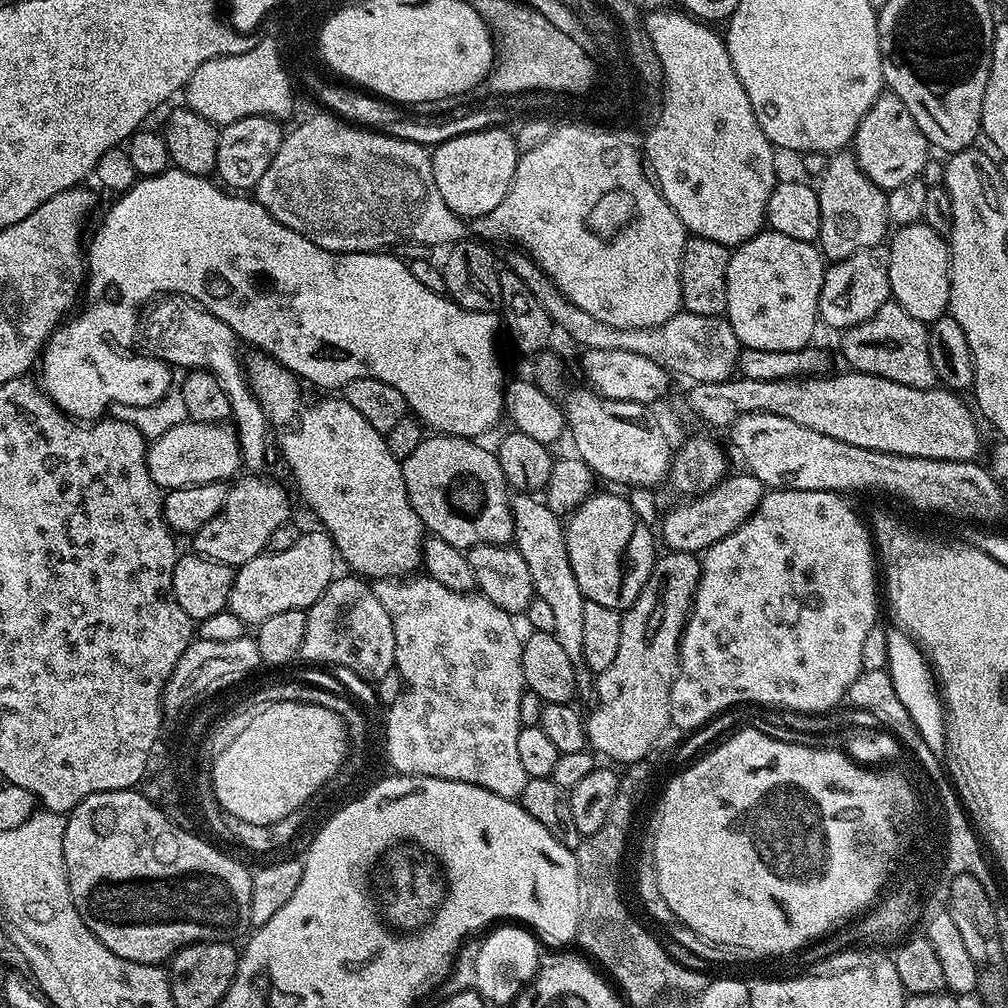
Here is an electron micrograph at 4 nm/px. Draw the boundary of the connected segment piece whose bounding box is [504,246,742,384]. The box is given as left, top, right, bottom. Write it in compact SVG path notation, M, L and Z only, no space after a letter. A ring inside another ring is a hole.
M508 246L504 252L507 271L518 274L526 286L542 302L542 310L550 314L553 325L560 328L584 350L630 350L658 362L667 372L689 376L689 381L698 384L713 384L729 379L737 371L742 345L724 316L703 316L683 310L676 313L656 328L619 328L606 322L598 322L594 314L586 314L574 306L558 290L558 286L543 272L527 252L516 246Z

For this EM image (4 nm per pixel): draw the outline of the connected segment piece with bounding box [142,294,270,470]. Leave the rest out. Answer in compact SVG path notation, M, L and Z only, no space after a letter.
M161 295L147 305L142 316L142 336L148 348L160 360L173 364L183 370L204 368L213 372L222 382L222 388L230 398L230 420L236 429L240 443L240 458L245 469L260 470L268 460L268 440L270 444L270 425L258 398L248 385L248 373L244 371L244 360L240 356L241 341L236 332L222 322L210 310L189 296Z

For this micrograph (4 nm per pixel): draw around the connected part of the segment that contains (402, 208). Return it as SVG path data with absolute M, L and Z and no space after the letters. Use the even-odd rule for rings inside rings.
M320 110L317 116L312 116L309 120L302 121L293 132L289 131L287 135L285 135L282 146L278 146L278 154L274 154L274 162L267 168L266 174L262 174L262 178L255 186L254 198L275 220L282 222L286 226L290 226L290 230L298 230L298 234L310 238L310 242L314 242L318 246L322 246L331 252L374 252L377 250L388 250L391 249L391 244L400 246L405 242L426 244L429 246L435 246L435 244L448 246L453 242L459 241L461 237L465 235L464 228L460 225L463 223L461 217L452 213L450 206L446 206L446 202L442 202L442 194L436 192L432 165L429 163L430 156L426 148L424 152L422 145L423 143L407 138L395 140L392 134L385 134L380 130L369 130L363 126L349 124L341 120L339 116L334 116L327 111ZM372 156L380 156L380 176L378 173L372 172ZM399 164L405 164L408 168L413 167L409 170L408 176L402 177L401 180L396 177L396 167L398 167Z

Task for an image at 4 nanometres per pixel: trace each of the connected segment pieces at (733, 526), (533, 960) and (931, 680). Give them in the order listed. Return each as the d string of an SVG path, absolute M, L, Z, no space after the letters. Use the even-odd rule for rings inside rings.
M744 470L741 473L741 476L729 474L709 492L685 499L680 502L684 504L670 509L668 513L665 511L658 528L658 532L660 530L664 535L663 547L674 552L700 554L704 549L714 546L714 542L722 542L726 534L734 534L742 522L749 520L758 510L766 489L751 472Z
M516 922L501 923L493 927L484 938L485 940L477 946L476 953L472 956L472 965L468 968L471 991L478 993L489 1005L511 1005L540 969L541 941L527 927Z
M892 628L887 636L887 664L892 686L917 726L920 736L924 738L932 754L937 758L943 757L947 753L943 699L927 656L903 631Z

